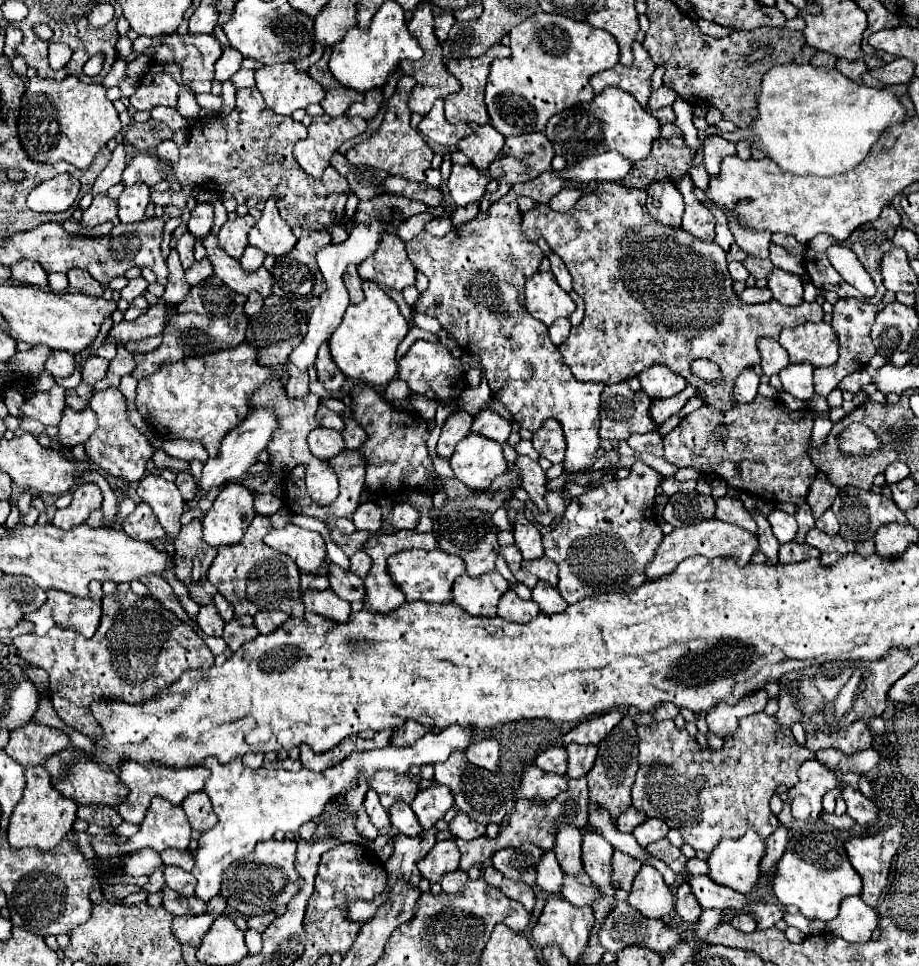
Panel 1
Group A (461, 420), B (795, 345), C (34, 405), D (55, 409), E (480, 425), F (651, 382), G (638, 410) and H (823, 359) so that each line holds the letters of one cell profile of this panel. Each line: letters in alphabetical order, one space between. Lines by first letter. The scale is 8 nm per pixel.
A
B H
C D
E
F
G

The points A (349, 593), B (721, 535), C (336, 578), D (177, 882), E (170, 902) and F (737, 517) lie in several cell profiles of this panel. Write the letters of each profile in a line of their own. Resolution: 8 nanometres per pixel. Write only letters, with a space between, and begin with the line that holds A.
A C
B
D
E
F

